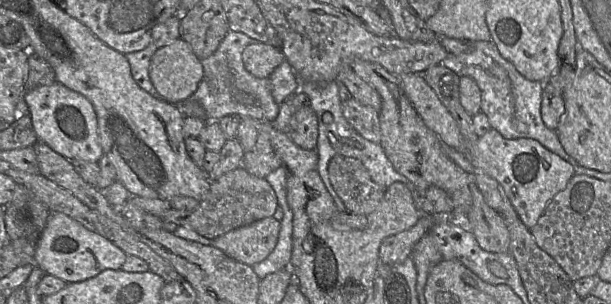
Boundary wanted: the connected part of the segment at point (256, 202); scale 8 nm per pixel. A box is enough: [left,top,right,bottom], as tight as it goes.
[160,165,278,239]

